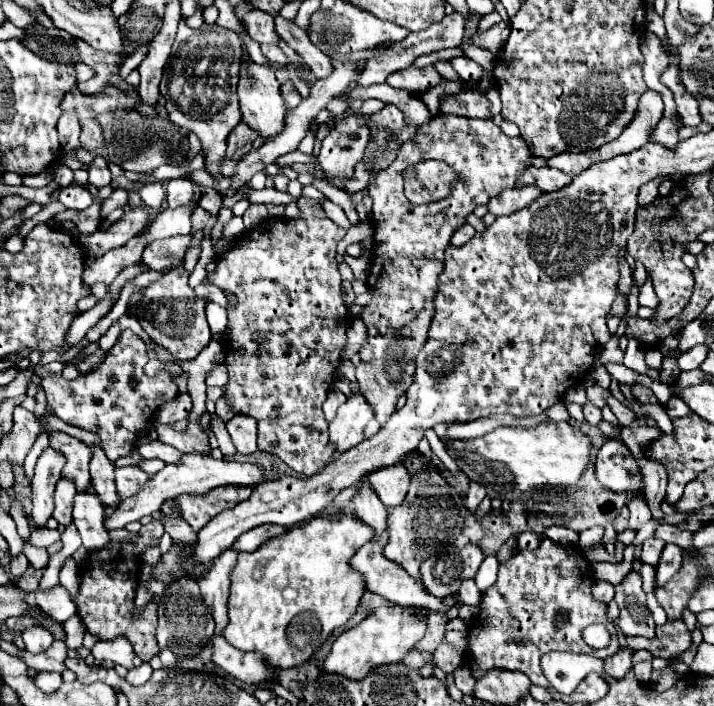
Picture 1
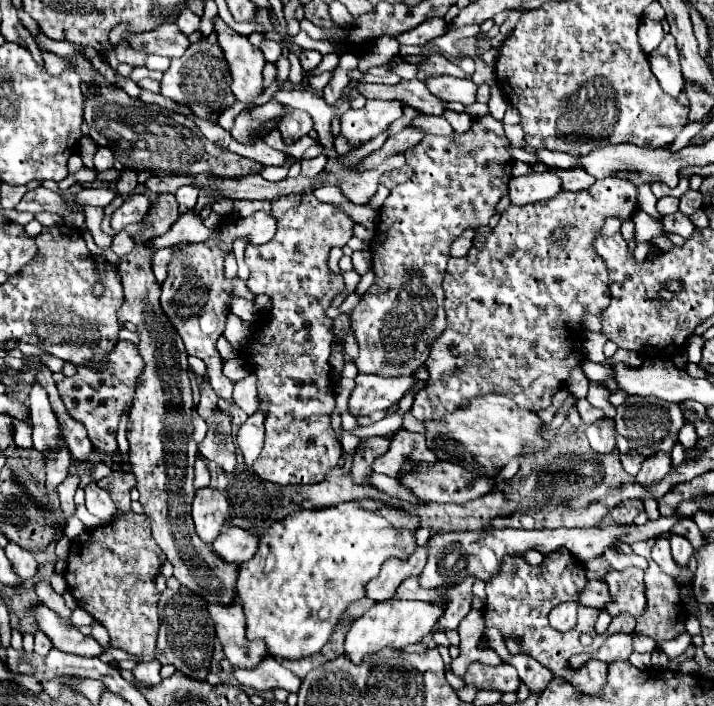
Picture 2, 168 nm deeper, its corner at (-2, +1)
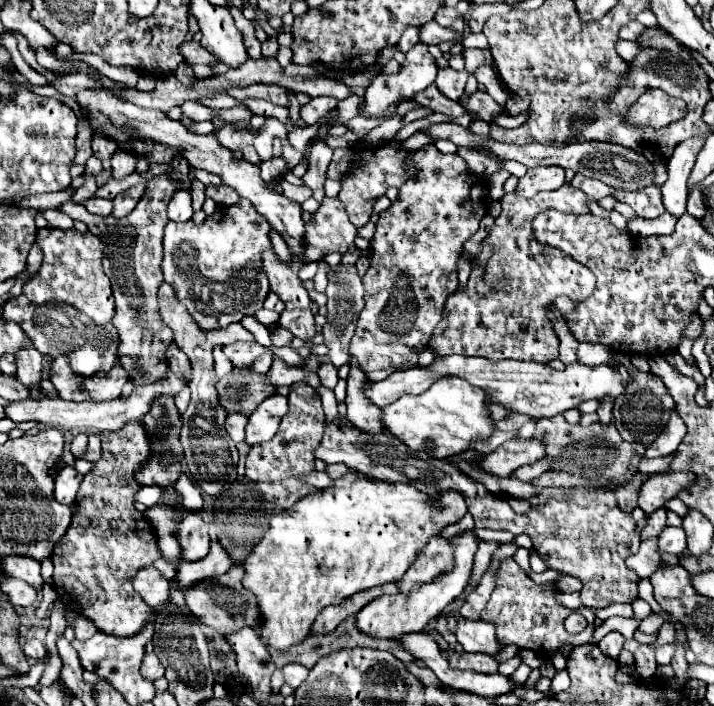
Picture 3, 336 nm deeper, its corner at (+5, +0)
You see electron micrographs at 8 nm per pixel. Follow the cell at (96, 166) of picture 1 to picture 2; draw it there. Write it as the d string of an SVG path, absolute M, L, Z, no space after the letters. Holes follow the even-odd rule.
M98 148L98 152L94 154L94 166L96 172L106 172L114 166L114 152L110 148Z

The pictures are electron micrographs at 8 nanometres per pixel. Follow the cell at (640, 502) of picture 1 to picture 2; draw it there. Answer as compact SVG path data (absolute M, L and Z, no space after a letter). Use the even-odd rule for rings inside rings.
M654 454L644 460L642 470L636 474L636 482L644 488L650 488L658 484L668 472L670 472L670 454ZM650 480L658 480L658 482L650 482Z

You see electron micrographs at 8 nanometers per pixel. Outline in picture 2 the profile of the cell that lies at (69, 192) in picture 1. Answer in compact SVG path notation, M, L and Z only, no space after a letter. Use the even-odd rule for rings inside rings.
M80 188L78 194L74 194L74 202L78 206L108 206L116 194L112 190L96 190L96 188Z

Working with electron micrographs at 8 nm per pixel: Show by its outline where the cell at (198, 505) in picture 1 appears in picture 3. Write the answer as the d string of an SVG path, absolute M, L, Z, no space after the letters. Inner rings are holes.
M187 513L175 531L181 547L181 559L199 561L209 551L209 535L205 535L205 523L201 513Z

